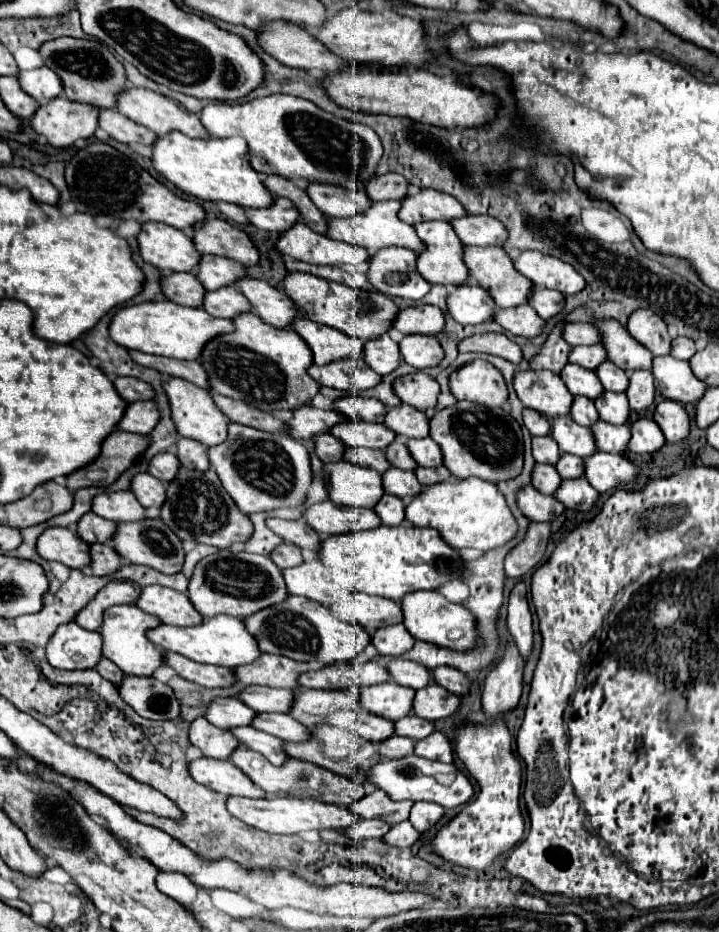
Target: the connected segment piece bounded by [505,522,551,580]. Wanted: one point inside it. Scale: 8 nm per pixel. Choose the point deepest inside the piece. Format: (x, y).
(529, 554)

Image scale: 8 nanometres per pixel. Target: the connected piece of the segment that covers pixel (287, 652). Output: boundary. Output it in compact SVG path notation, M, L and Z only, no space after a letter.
M289 596L285 602L249 616L245 620L245 626L257 638L263 652L281 654L299 662L357 662L359 654L371 644L371 634L363 626L341 620L333 616L329 608L303 596Z

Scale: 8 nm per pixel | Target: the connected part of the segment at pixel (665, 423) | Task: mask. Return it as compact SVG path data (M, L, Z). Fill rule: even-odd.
M665 400L657 404L653 420L661 426L669 444L683 442L689 436L689 414L685 412L685 406L679 402Z

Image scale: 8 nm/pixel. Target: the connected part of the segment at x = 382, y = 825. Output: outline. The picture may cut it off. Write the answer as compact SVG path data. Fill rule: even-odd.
M357 820L349 830L347 830L347 836L353 838L355 842L361 842L361 840L367 840L367 838L383 838L383 834L387 834L391 826L383 820Z

